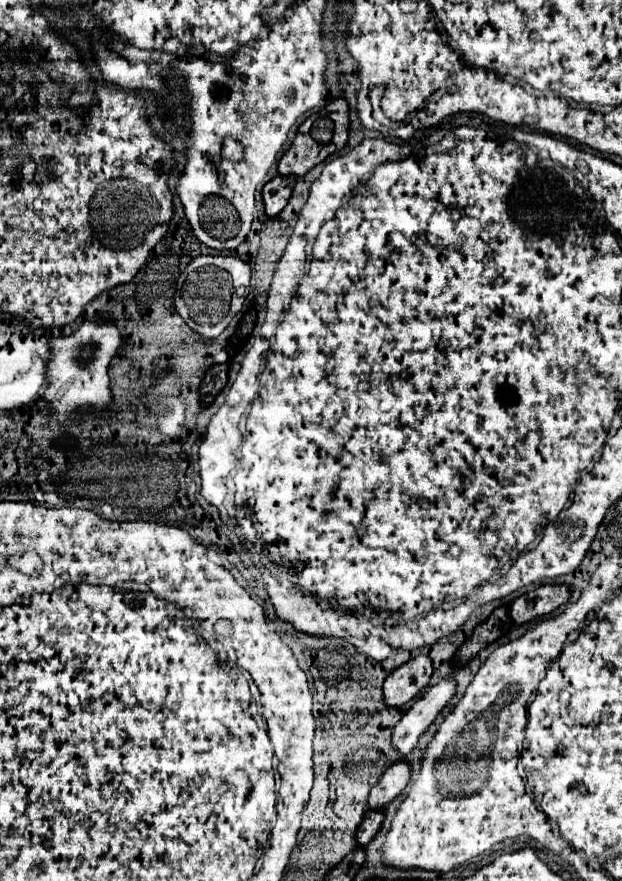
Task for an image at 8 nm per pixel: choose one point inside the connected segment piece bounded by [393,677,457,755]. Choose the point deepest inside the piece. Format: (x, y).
(422, 713)

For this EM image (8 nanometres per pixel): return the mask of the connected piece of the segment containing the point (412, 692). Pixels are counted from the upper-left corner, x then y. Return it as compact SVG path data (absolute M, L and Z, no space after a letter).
M419 655L415 659L409 659L401 667L389 673L389 677L383 683L383 695L385 703L389 707L401 707L407 701L411 701L417 693L421 693L431 679L433 665L427 655Z

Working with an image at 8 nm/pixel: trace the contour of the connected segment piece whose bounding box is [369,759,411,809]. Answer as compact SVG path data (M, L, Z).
M399 759L387 767L381 781L371 789L369 793L369 807L379 809L385 807L389 801L393 801L409 783L411 779L411 763L405 759Z

